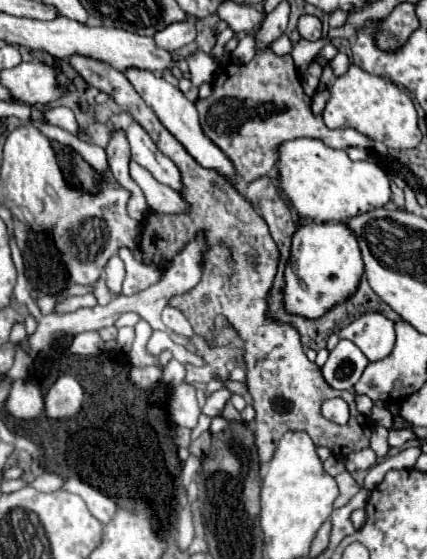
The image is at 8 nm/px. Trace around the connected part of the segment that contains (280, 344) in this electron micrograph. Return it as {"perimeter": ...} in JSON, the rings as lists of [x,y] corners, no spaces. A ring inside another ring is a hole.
{"perimeter":[[[74,55],[70,59],[70,65],[84,77],[84,81],[104,93],[108,93],[110,97],[114,97],[114,101],[124,109],[128,111],[144,129],[146,133],[154,139],[156,147],[174,161],[174,165],[178,167],[180,175],[182,175],[182,199],[188,203],[188,211],[186,213],[174,213],[174,215],[158,215],[156,211],[152,211],[144,221],[142,221],[142,233],[140,233],[140,253],[142,253],[142,263],[144,265],[150,265],[150,267],[156,267],[158,271],[166,271],[174,259],[174,255],[178,255],[178,251],[182,251],[190,239],[194,239],[196,233],[202,233],[204,239],[206,239],[206,249],[202,253],[202,279],[200,283],[182,293],[182,295],[174,295],[168,305],[170,307],[176,307],[178,311],[184,313],[184,317],[190,321],[190,325],[194,327],[196,335],[200,335],[210,347],[214,347],[214,341],[212,341],[212,327],[218,319],[226,319],[228,325],[234,327],[236,335],[244,341],[244,355],[242,355],[242,361],[246,365],[246,387],[248,387],[248,397],[252,401],[252,407],[256,411],[256,419],[254,419],[254,437],[256,437],[256,447],[258,447],[258,457],[260,457],[260,463],[268,463],[278,447],[278,441],[280,437],[290,431],[290,429],[300,429],[300,431],[306,431],[314,445],[316,447],[328,447],[332,451],[332,455],[336,459],[346,459],[350,453],[354,451],[360,451],[360,449],[366,449],[370,445],[370,435],[372,435],[372,423],[366,421],[366,417],[356,409],[356,403],[354,403],[354,395],[350,391],[334,391],[324,379],[322,379],[322,373],[320,373],[320,367],[312,361],[308,361],[306,353],[304,353],[304,347],[300,343],[300,333],[294,325],[288,325],[288,323],[282,323],[282,321],[276,321],[272,317],[268,317],[268,293],[272,289],[272,281],[274,281],[274,275],[278,271],[278,259],[280,259],[280,253],[278,253],[278,247],[276,243],[272,241],[270,237],[270,231],[268,231],[268,225],[264,223],[264,219],[254,211],[254,207],[230,185],[228,179],[220,177],[216,171],[210,171],[210,169],[204,169],[200,167],[188,153],[186,149],[170,135],[170,131],[158,121],[158,117],[154,115],[154,111],[142,101],[142,97],[136,93],[136,89],[132,87],[132,83],[124,77],[124,73],[112,69],[110,65],[106,63],[100,63],[100,61],[94,61],[94,59],[86,59],[86,57],[80,57],[80,55]],[[332,397],[342,397],[348,407],[350,407],[350,421],[346,425],[336,425],[332,423],[330,419],[326,419],[320,411],[322,403],[326,399],[332,399]]]}

